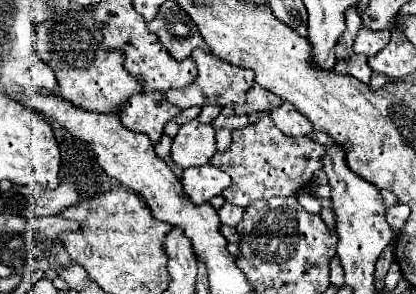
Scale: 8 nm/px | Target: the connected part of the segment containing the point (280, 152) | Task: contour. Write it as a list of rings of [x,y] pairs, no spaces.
[[[260,113],[254,125],[238,129],[232,133],[232,145],[226,151],[214,153],[210,165],[220,167],[232,177],[232,185],[222,193],[222,197],[238,207],[248,207],[258,199],[270,197],[290,197],[296,195],[300,187],[308,185],[314,173],[322,167],[326,147],[308,137],[288,137],[276,125],[272,125],[270,113]]]

